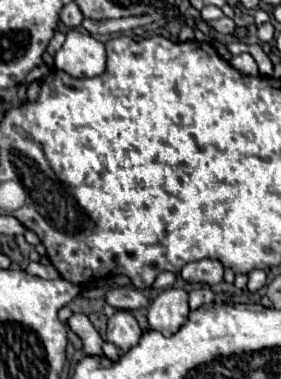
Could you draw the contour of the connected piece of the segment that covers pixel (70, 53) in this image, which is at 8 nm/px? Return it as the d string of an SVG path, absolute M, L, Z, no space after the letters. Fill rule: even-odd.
M71 30L65 44L55 54L55 66L73 78L101 76L107 66L105 44L91 34Z

